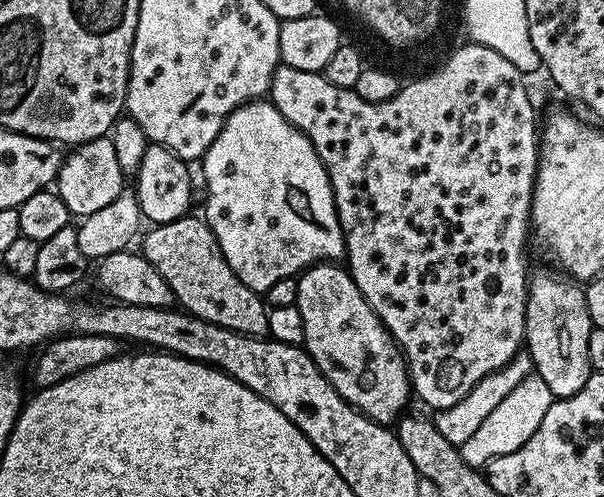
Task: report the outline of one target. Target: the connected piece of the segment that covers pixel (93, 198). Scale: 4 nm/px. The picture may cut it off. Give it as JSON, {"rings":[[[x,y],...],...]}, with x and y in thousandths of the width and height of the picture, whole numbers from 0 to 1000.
{"rings":[[[185,274],[159,276],[156,284],[139,286],[119,302],[121,308],[101,326],[101,340],[94,346],[91,384],[104,400],[123,439],[139,441],[190,408],[195,394],[209,378],[210,348],[200,340],[197,320],[192,318]]]}

